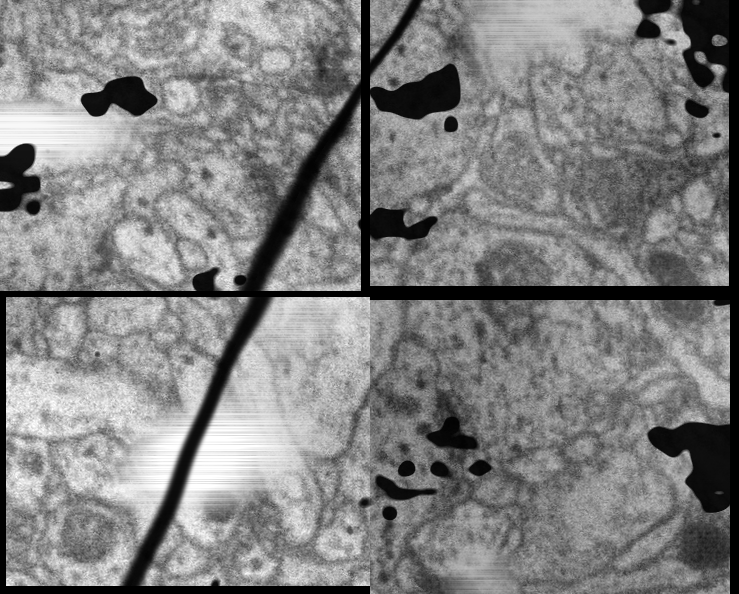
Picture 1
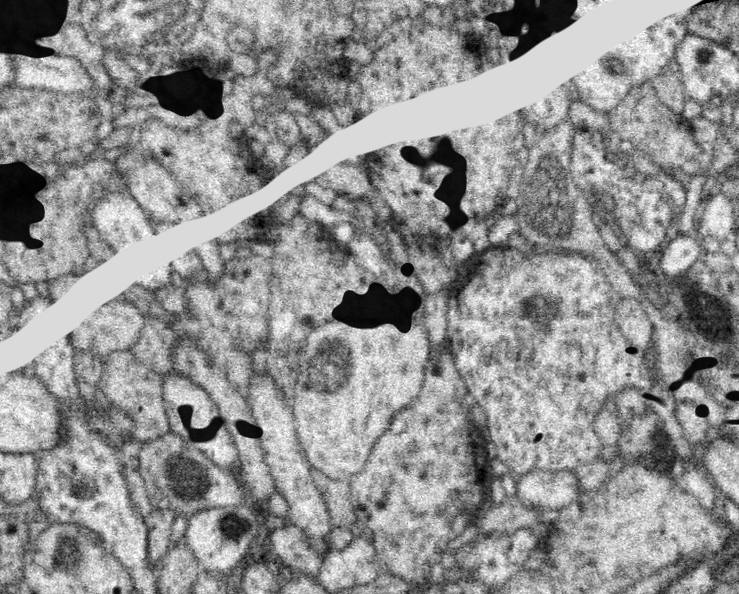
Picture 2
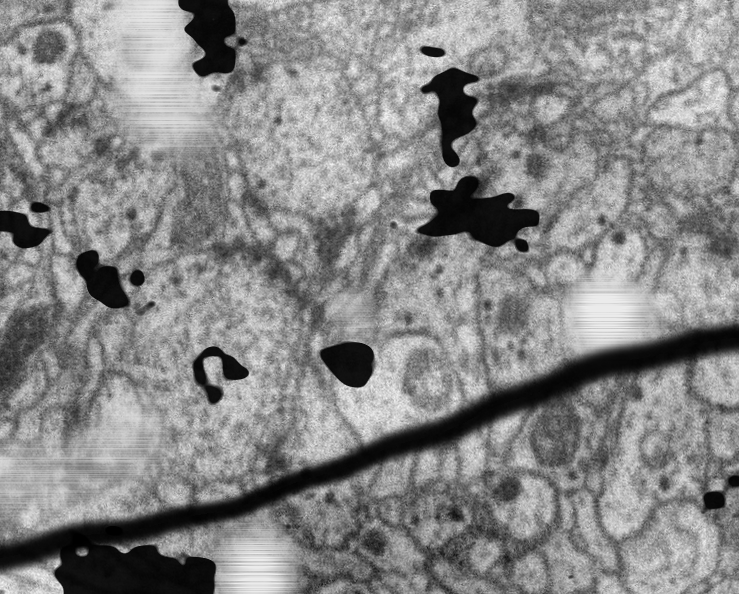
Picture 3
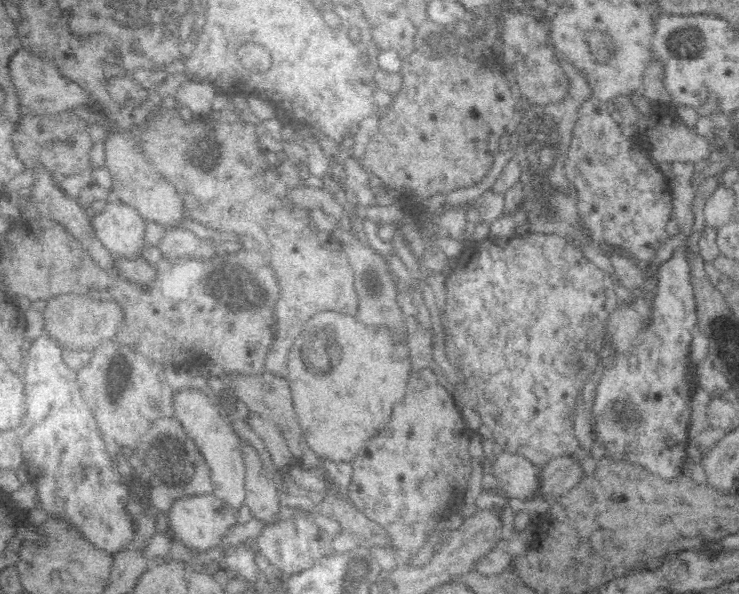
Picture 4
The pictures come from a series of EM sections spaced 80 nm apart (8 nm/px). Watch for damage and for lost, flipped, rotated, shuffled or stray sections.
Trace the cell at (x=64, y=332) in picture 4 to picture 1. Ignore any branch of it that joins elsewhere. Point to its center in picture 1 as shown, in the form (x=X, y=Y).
(x=128, y=307)

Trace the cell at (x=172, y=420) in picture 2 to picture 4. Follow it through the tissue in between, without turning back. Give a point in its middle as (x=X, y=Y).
(x=202, y=421)

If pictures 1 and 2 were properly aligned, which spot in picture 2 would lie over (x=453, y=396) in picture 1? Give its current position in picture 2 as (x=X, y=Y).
(x=480, y=412)

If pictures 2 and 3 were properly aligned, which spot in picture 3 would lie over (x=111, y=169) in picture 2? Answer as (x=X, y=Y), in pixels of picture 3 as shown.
(x=623, y=203)

